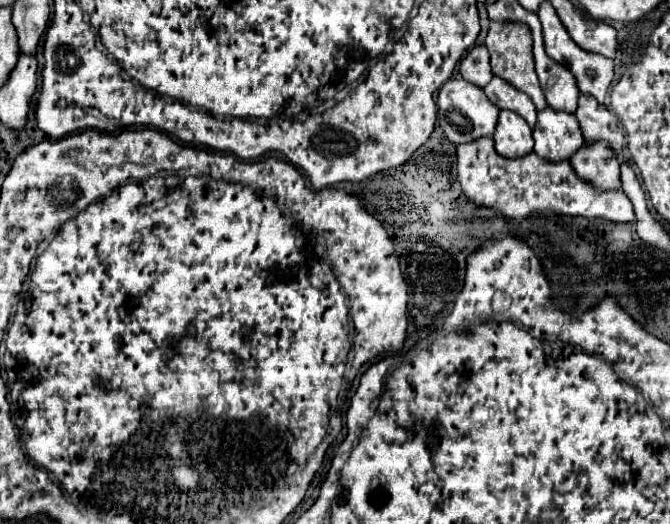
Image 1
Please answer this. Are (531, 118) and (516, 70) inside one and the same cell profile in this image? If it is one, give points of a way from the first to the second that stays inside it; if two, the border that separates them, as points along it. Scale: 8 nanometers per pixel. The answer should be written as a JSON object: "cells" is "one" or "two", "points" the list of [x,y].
{"cells":"two","points":[[494,76],[508,81],[515,89],[528,95],[538,112]]}

